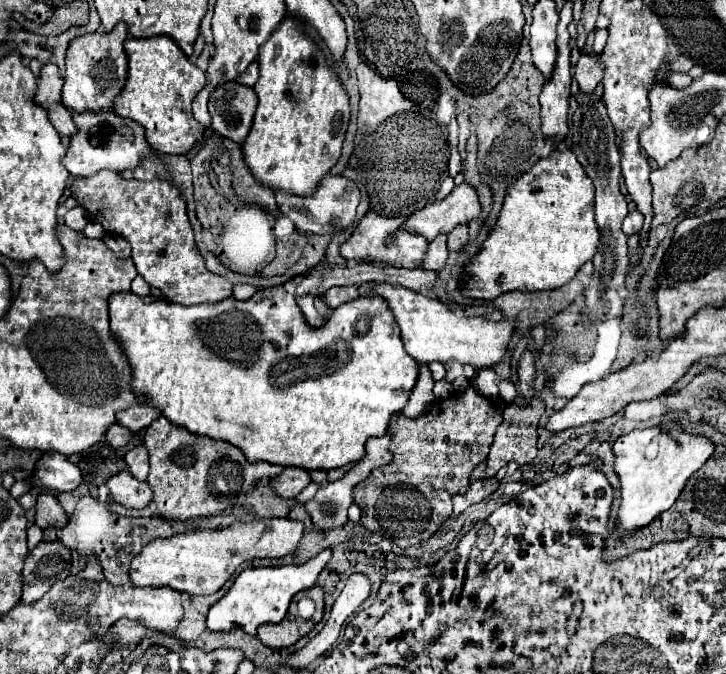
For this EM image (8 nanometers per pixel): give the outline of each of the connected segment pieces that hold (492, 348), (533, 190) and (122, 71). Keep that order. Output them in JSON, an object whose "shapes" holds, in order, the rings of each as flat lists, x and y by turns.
{"shapes":[[[365,282,359,286,359,296,381,296,383,300,387,300,387,306,395,316,395,322,401,328,401,340,405,344,407,354,423,364,447,364,451,360,457,360,459,364,469,364,475,370,493,368,505,358,507,346,515,334,517,320,505,318,495,322,487,320,485,316,469,318,461,312,453,312,445,302,437,298,423,296,399,284,395,286,387,282]],[[571,150,551,152,541,158,527,174,517,178,505,194,505,202,497,224,493,226,489,238,483,242,481,252,471,260,463,278,463,290,469,298,479,300,495,300,501,292,521,290,553,290,565,286,575,278,577,270,595,256,597,240,601,238,597,232,597,222,593,216,593,182,587,172,577,162]],[[119,22,111,32,93,32,77,36,69,42,65,54,65,86,63,104,73,112,99,112,113,108,115,96,125,86,127,56,123,52,123,40,127,38,127,24]]]}

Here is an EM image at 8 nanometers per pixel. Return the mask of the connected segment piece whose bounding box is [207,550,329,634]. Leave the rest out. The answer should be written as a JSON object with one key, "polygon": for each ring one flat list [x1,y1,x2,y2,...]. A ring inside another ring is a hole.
{"polygon":[[323,550,315,558,303,562,303,564,297,564,297,566,291,564,291,566,269,566,269,568,243,570,237,576,235,584,229,588,229,592,209,608,207,628,227,632,227,630,233,630,239,626,247,634,257,634,257,628,261,624,281,622,287,614,291,598,301,590,313,588,317,584,319,572,325,568,327,562,329,562,329,550]]}

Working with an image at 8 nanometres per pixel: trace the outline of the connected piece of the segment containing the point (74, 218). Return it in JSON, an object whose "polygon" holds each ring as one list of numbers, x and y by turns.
{"polygon":[[75,206,73,210,69,210,65,214,65,224,69,228,73,228,73,230,79,230,81,232,87,222,89,222,89,218,87,218,87,210,83,206]]}

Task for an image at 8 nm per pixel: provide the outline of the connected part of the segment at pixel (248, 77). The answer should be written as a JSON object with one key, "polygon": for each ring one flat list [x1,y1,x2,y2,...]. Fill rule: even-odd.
{"polygon":[[251,62,249,68,241,76,237,76,237,82,247,84,247,86,253,86,257,80,259,80,259,64,255,64,255,62]]}

